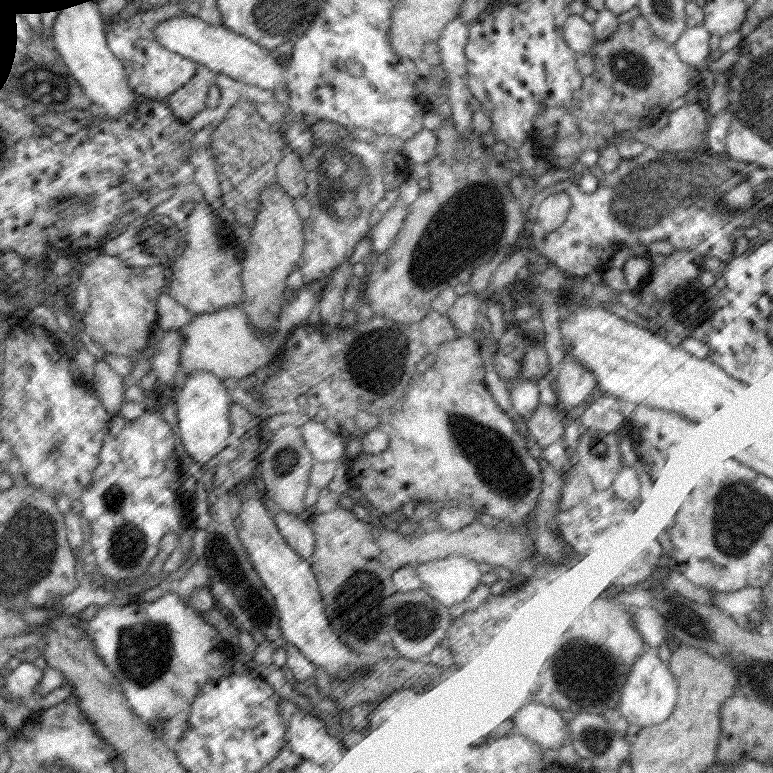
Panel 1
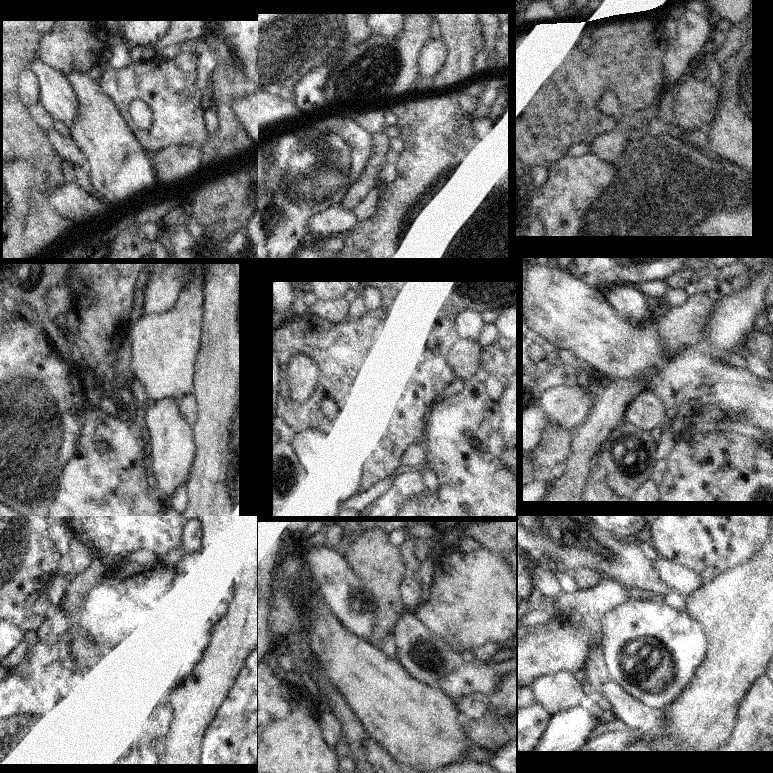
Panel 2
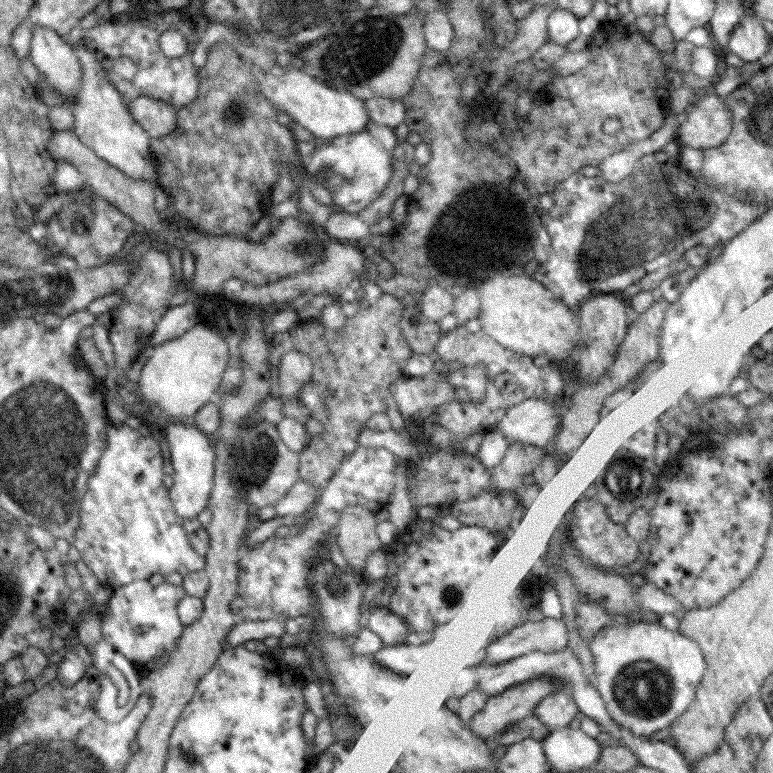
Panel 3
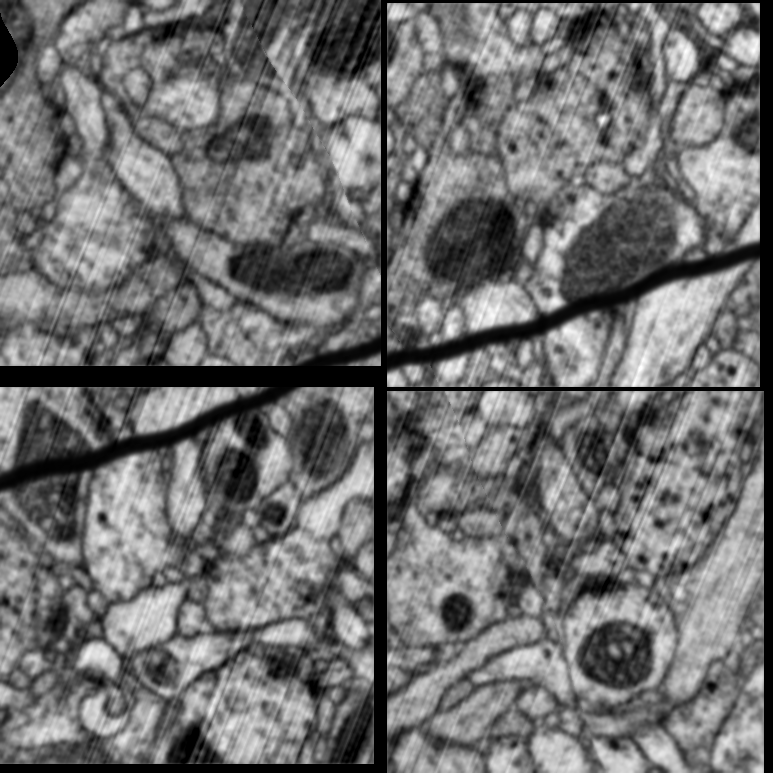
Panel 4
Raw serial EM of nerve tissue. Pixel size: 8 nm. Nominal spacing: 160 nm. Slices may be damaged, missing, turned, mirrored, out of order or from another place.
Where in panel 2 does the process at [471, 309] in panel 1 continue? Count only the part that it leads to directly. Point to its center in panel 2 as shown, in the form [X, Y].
[465, 357]

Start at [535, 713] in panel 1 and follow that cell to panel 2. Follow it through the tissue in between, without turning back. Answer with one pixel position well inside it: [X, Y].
[556, 694]

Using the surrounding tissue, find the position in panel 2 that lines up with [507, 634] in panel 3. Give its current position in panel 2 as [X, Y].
[511, 635]

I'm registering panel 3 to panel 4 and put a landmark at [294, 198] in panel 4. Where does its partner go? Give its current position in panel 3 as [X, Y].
[272, 178]

